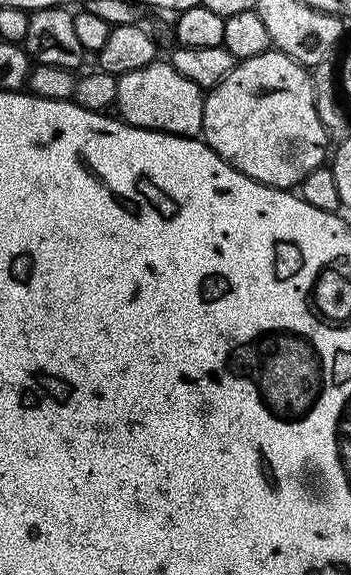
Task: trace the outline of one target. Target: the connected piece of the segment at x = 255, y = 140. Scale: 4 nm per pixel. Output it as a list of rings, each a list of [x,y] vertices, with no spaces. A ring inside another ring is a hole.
[[[276,49],[241,59],[224,81],[205,95],[201,137],[244,176],[290,190],[328,158],[328,131],[316,112],[314,79],[307,67]]]

